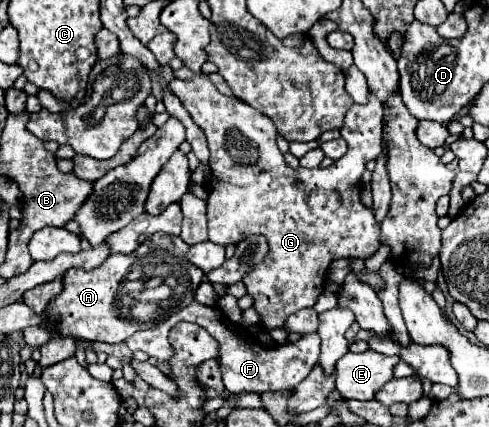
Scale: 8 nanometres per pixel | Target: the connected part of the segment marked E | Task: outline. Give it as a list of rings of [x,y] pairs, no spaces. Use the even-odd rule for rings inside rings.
[[[375,350],[363,354],[347,352],[335,372],[335,386],[343,398],[373,400],[377,390],[393,378],[393,368],[401,356],[383,356]]]

